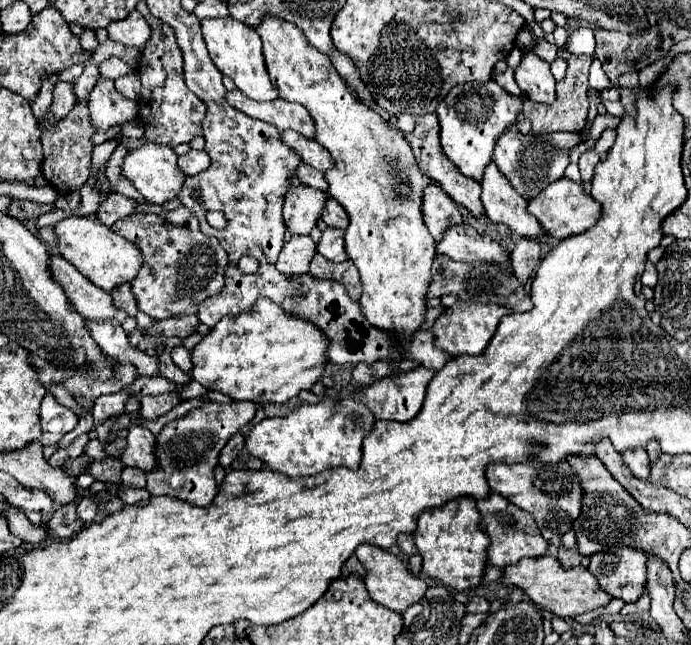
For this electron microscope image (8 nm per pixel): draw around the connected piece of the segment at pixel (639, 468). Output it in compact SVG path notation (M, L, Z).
M631 448L631 450L623 450L621 452L623 456L623 462L629 466L629 470L641 478L641 480L647 480L649 476L649 458L647 458L647 452L645 448Z

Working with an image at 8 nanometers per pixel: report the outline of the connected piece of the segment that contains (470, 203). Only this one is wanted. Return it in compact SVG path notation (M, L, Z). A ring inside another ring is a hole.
M399 114L397 116L397 128L405 134L413 156L417 160L417 164L421 166L421 170L435 182L439 184L457 204L465 206L473 216L481 216L483 204L481 204L481 184L473 182L473 178L465 178L461 174L457 174L457 168L453 166L453 162L449 162L449 158L445 158L443 150L441 150L441 142L439 142L439 120L437 114L421 114L421 116L405 116Z

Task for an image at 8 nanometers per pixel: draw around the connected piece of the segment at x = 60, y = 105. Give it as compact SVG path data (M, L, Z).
M57 82L55 84L55 92L53 92L53 106L51 106L51 116L49 122L55 122L55 118L63 118L65 114L69 114L69 110L75 106L77 98L73 92L73 84L71 82Z

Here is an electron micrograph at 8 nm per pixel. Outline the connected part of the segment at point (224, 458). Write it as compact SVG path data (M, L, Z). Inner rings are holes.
M235 434L235 436L231 436L229 438L229 442L225 444L225 448L221 450L221 454L219 454L219 464L223 466L223 468L229 468L231 466L231 462L241 454L241 450L243 450L243 444L245 444L245 438L243 438L243 434Z

